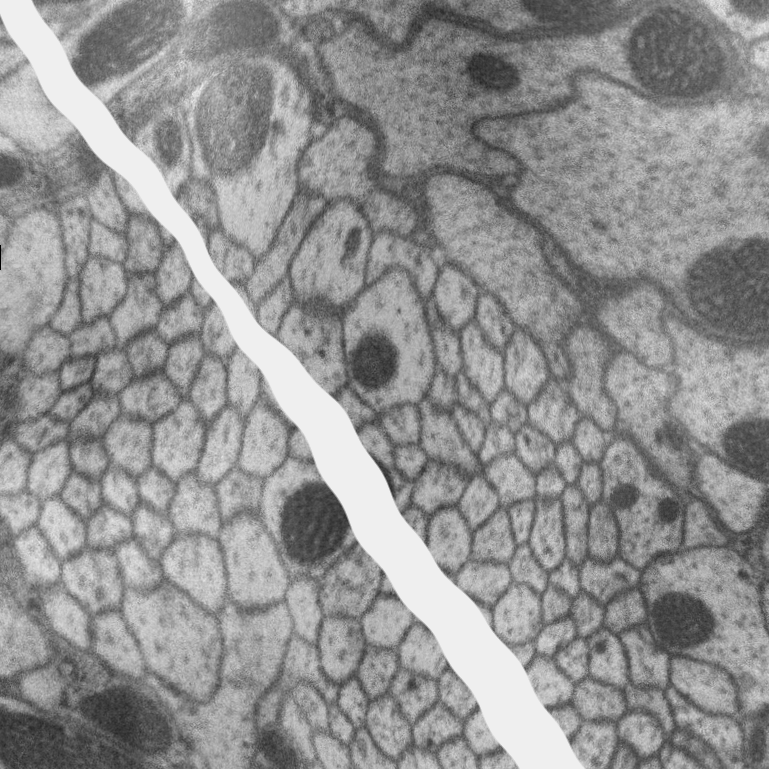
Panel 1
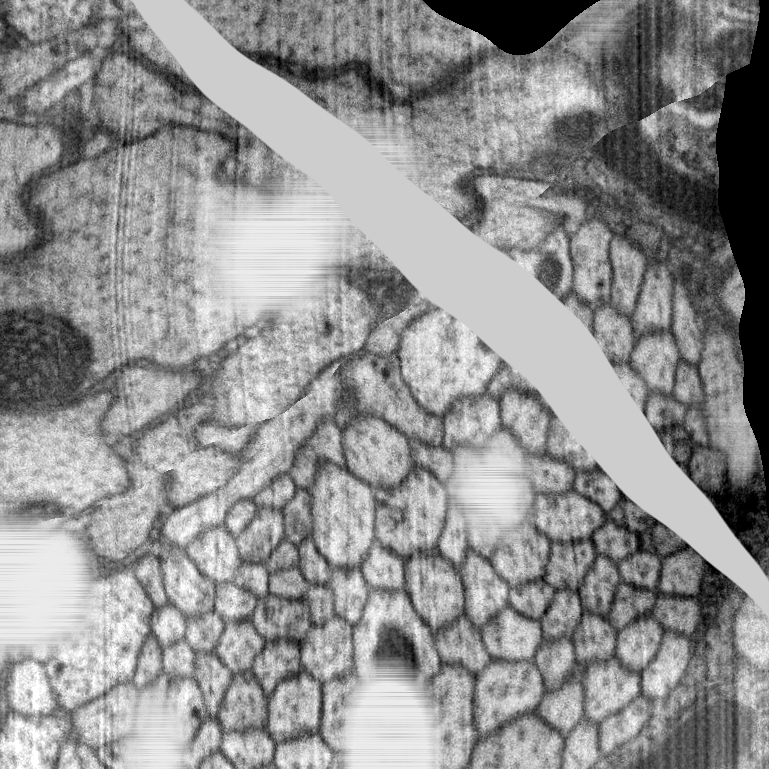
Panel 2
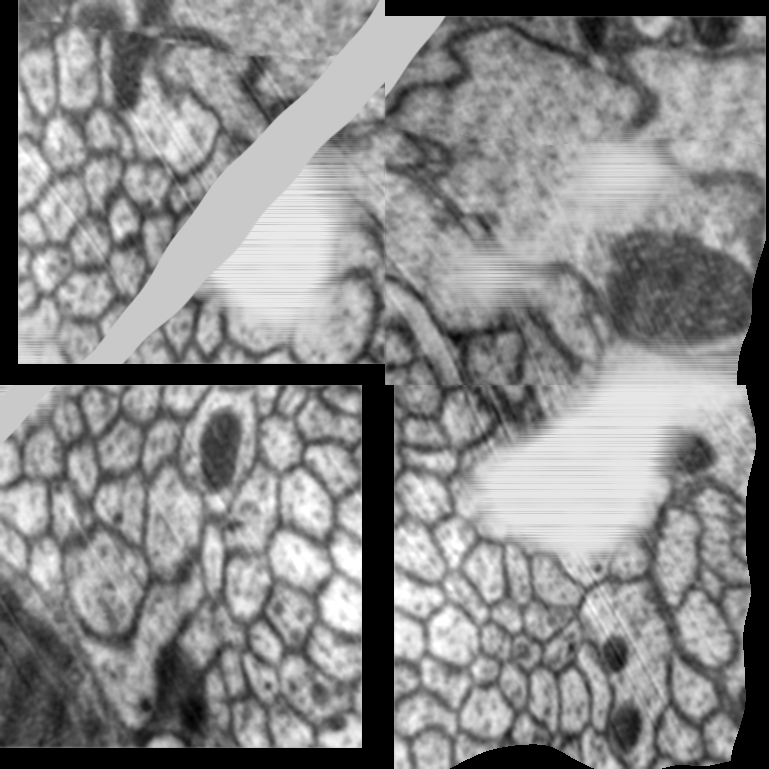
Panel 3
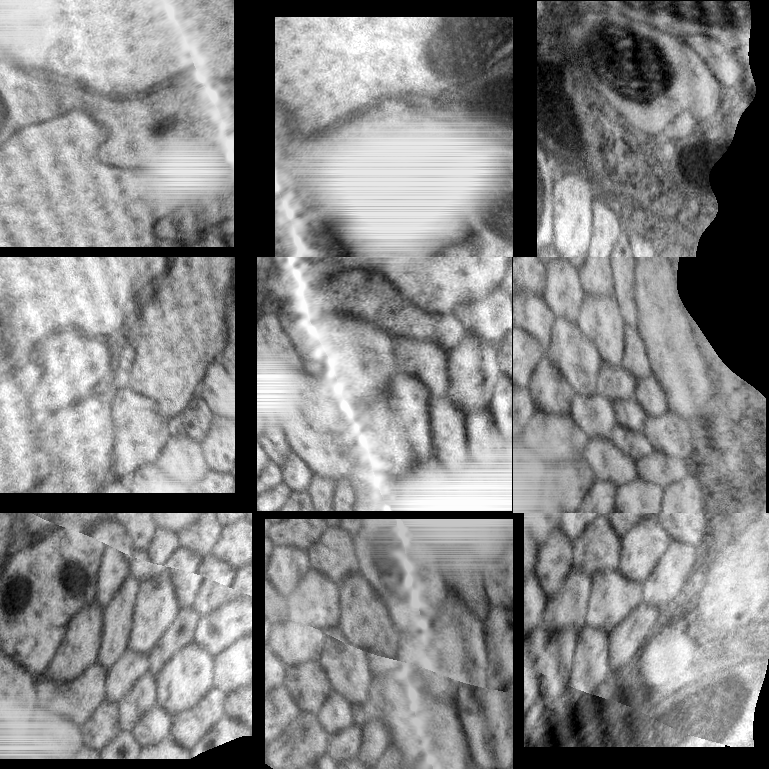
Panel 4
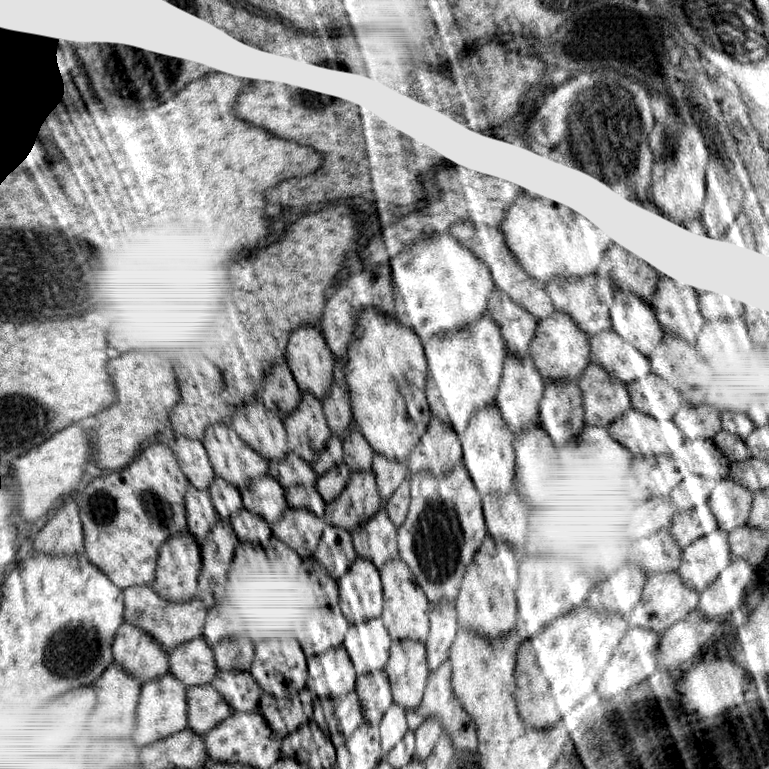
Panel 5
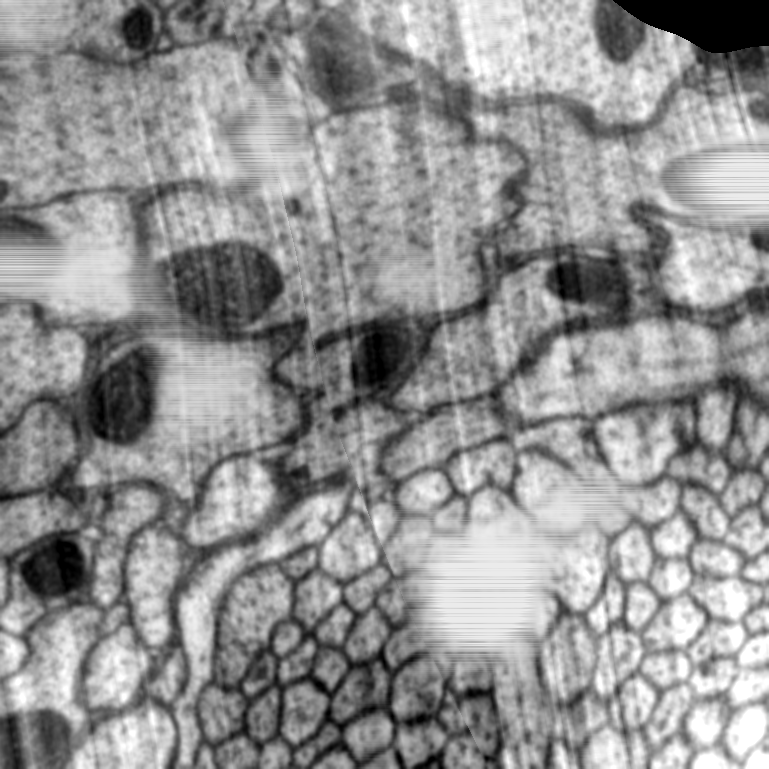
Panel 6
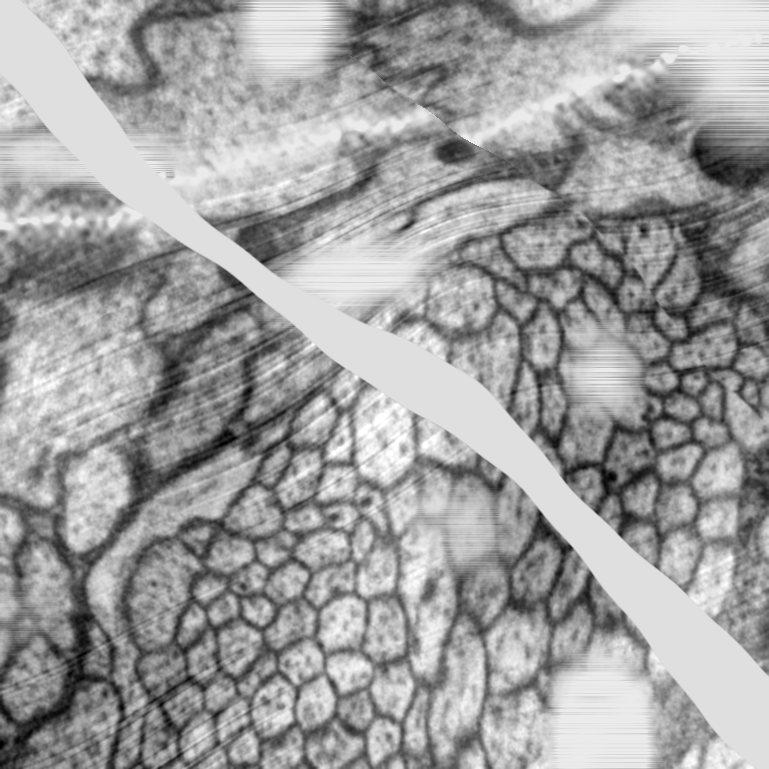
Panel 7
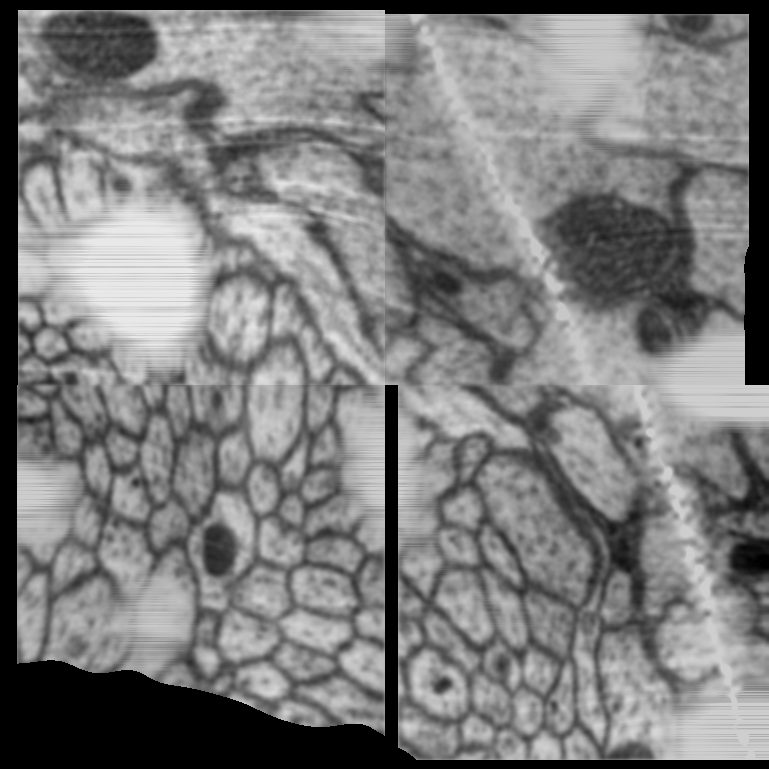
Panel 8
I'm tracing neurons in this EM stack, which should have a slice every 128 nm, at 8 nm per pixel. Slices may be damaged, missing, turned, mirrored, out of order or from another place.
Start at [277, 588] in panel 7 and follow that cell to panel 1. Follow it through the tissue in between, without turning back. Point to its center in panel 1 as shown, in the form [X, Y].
[513, 481]

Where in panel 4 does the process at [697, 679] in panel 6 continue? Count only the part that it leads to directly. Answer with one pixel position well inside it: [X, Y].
[596, 503]

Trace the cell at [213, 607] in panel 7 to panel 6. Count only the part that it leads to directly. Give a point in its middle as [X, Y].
[298, 665]

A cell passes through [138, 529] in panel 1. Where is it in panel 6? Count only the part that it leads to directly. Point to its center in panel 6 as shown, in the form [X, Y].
[669, 762]

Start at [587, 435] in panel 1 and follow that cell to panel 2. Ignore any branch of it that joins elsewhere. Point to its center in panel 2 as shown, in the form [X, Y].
[147, 571]

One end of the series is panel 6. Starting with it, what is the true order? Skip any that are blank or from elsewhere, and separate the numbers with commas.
6, 7, 8, 2, 3, 4, 5, 1

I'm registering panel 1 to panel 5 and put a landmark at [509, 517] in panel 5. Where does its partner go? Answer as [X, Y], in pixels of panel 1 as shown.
[232, 516]

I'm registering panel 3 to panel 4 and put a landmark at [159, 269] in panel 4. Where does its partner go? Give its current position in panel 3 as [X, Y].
[467, 201]

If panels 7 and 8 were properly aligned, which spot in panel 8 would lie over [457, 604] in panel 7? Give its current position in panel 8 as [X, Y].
[187, 567]

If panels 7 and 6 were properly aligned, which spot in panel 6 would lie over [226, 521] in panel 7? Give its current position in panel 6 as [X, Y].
[320, 537]

